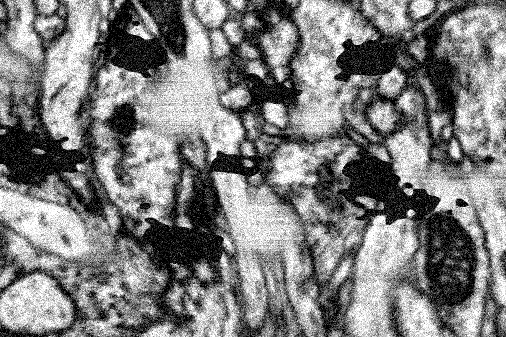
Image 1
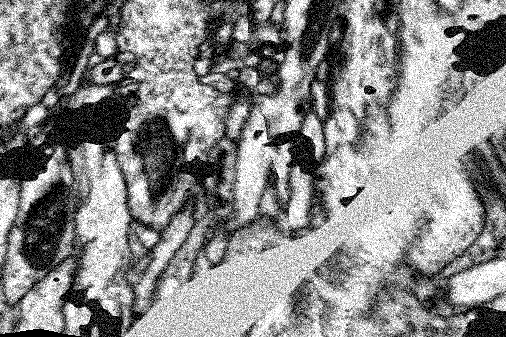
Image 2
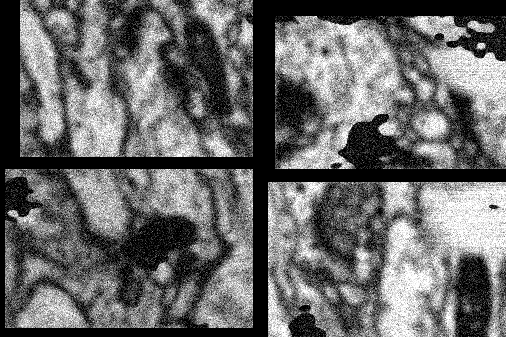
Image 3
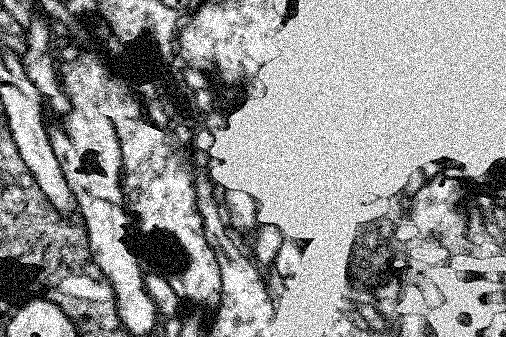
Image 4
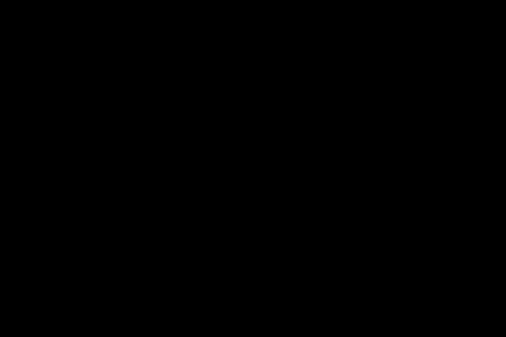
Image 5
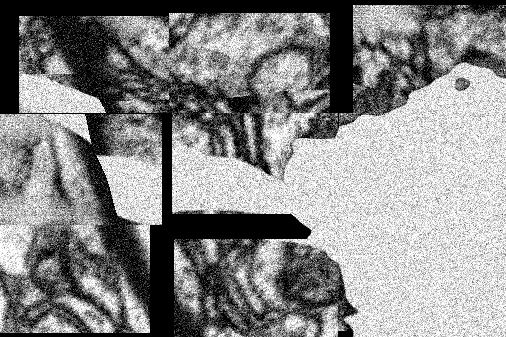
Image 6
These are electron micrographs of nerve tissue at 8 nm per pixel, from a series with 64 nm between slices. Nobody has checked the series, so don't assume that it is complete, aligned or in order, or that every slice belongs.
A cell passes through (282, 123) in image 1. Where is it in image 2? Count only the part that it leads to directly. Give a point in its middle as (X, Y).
(222, 65)

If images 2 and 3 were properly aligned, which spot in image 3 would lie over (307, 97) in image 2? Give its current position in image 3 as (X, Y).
(213, 104)

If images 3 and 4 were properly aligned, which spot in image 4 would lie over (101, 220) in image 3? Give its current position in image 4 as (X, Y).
(107, 242)

